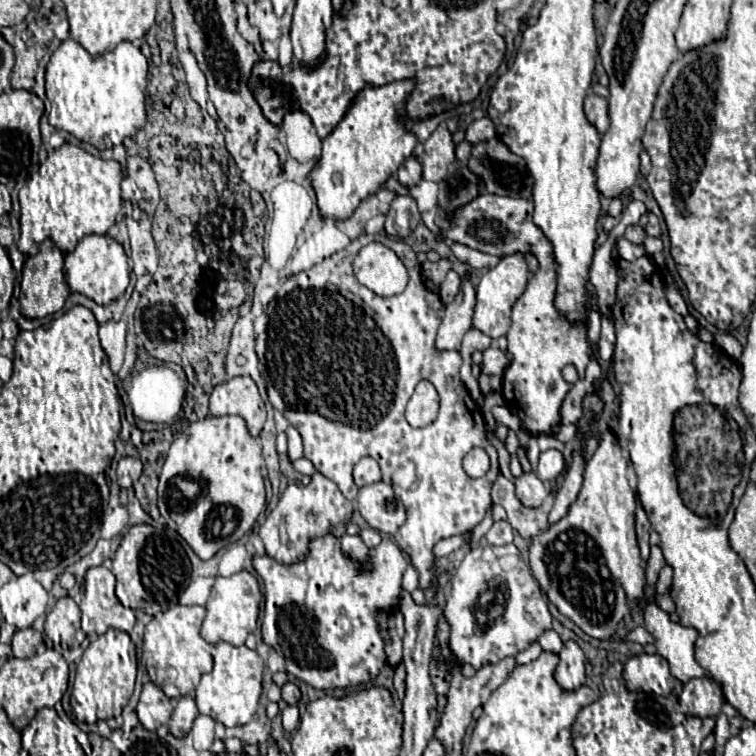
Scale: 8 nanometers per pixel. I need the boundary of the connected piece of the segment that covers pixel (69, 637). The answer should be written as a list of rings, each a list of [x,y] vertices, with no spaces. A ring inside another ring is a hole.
[[[71,597],[59,599],[44,624],[45,635],[53,641],[59,651],[77,647],[87,635],[81,628],[82,612]]]

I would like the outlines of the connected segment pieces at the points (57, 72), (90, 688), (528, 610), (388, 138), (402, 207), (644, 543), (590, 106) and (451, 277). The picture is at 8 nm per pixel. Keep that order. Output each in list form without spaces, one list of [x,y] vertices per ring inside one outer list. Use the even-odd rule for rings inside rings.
[[[65,39],[51,55],[45,75],[47,99],[53,105],[48,115],[49,123],[97,149],[119,145],[125,137],[131,137],[145,127],[147,69],[145,55],[129,41],[119,43],[109,53],[93,57],[77,41]]]
[[[109,629],[107,633],[99,635],[93,643],[89,643],[77,665],[75,687],[73,687],[73,697],[81,703],[87,723],[111,717],[119,719],[121,709],[133,695],[135,673],[137,673],[136,649],[131,637],[125,631]]]
[[[483,541],[467,551],[467,555],[463,557],[459,569],[455,571],[451,579],[451,589],[449,589],[447,605],[445,605],[445,617],[451,625],[449,645],[453,655],[457,657],[459,663],[471,663],[475,669],[487,663],[497,663],[509,655],[517,655],[531,641],[537,641],[541,631],[551,629],[551,613],[547,609],[547,603],[541,597],[539,585],[535,583],[527,563],[521,559],[519,549],[513,543],[497,547]]]
[[[413,79],[387,83],[385,87],[365,87],[357,93],[341,123],[323,139],[321,159],[309,173],[323,219],[343,221],[353,215],[359,203],[375,195],[399,165],[413,153],[417,137],[405,131],[405,99],[413,91]]]
[[[397,195],[391,203],[391,209],[387,213],[385,231],[391,237],[405,239],[421,221],[421,213],[417,209],[417,203],[411,195]]]
[[[637,503],[637,511],[635,511],[635,529],[637,529],[637,541],[641,547],[641,559],[647,561],[649,557],[649,519],[643,511],[643,507]]]
[[[591,91],[585,97],[585,115],[597,127],[597,131],[601,135],[609,127],[609,111],[607,111],[607,105],[609,105],[609,101],[605,97],[599,97],[599,95],[591,93]]]
[[[449,271],[447,277],[445,277],[445,281],[443,281],[443,285],[441,285],[441,291],[439,291],[441,301],[443,301],[445,305],[451,303],[451,301],[457,297],[459,287],[461,287],[461,277],[459,277],[455,271]]]

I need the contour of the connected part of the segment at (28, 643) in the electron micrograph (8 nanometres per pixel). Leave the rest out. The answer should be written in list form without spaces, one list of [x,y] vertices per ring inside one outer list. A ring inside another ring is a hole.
[[[21,629],[13,635],[13,655],[15,657],[33,657],[37,647],[43,643],[43,635],[35,629]]]

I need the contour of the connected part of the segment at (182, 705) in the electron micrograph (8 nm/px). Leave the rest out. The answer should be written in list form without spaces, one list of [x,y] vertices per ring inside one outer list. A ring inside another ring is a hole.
[[[193,697],[177,699],[171,721],[169,721],[169,731],[175,737],[185,737],[191,731],[191,725],[193,725],[197,715],[199,715],[199,711],[197,711],[197,705],[195,705]]]

